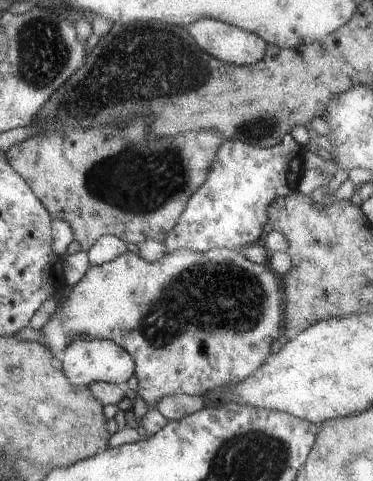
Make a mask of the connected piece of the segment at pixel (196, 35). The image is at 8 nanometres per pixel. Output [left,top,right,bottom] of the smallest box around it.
[185,19,266,64]

